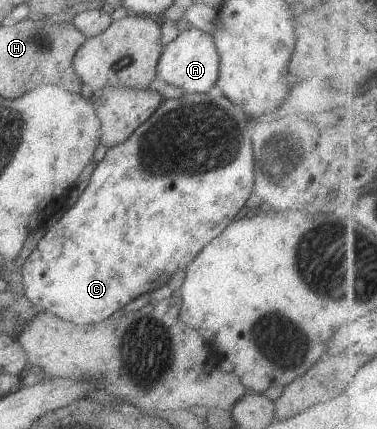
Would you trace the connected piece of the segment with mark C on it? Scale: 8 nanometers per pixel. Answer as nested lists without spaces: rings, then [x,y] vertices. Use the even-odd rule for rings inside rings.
[[[183,93],[180,98],[164,100],[155,113],[147,118],[147,121],[133,130],[125,142],[108,148],[101,162],[95,165],[87,187],[81,192],[77,202],[53,226],[45,228],[45,235],[21,267],[24,296],[37,310],[70,321],[73,325],[85,326],[101,322],[115,310],[123,308],[129,300],[142,294],[149,295],[150,292],[168,284],[173,274],[181,268],[186,268],[187,264],[190,264],[191,260],[194,260],[196,255],[234,220],[233,218],[253,191],[253,156],[251,156],[249,136],[245,132],[247,118],[239,107],[234,106],[223,96],[219,100],[212,100],[206,93]]]

